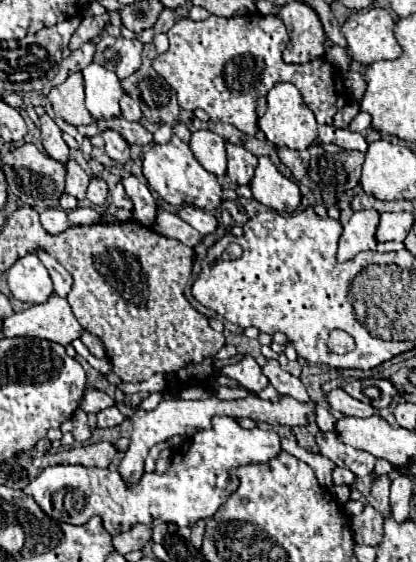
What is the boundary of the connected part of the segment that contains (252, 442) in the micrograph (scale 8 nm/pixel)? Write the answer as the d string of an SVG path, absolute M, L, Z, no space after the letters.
M217 416L211 422L209 430L199 430L193 438L185 440L179 450L173 452L173 462L169 464L169 470L161 476L157 472L143 472L141 480L137 484L129 484L121 478L119 472L111 472L107 468L85 468L85 466L49 466L45 468L29 486L23 488L25 494L33 496L35 502L41 506L41 510L55 518L63 520L67 524L85 524L91 516L99 516L103 520L105 530L111 536L117 536L121 532L131 530L135 524L147 524L153 526L155 520L161 520L165 524L173 522L177 526L193 526L197 520L211 518L217 508L237 490L239 478L235 476L235 468L243 464L255 464L255 462L269 462L281 452L279 436L273 430L245 430L241 428L233 418L229 416Z

